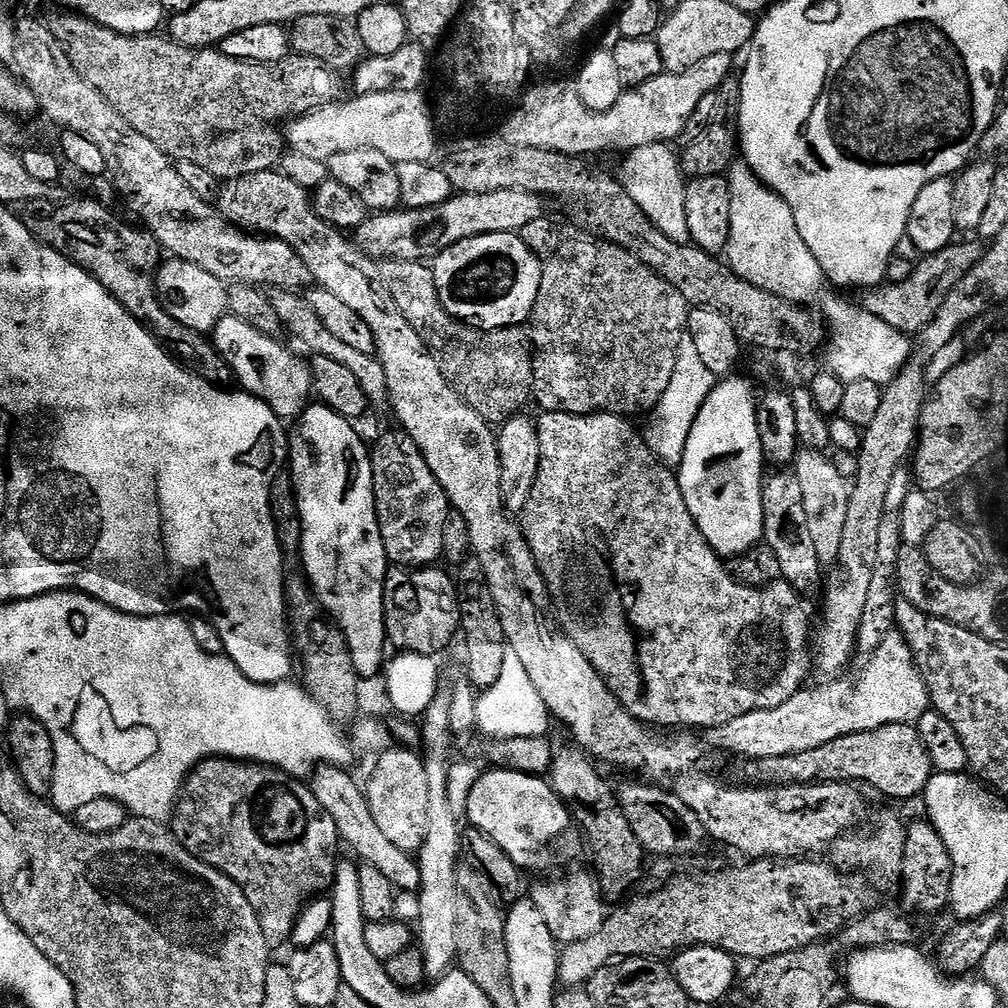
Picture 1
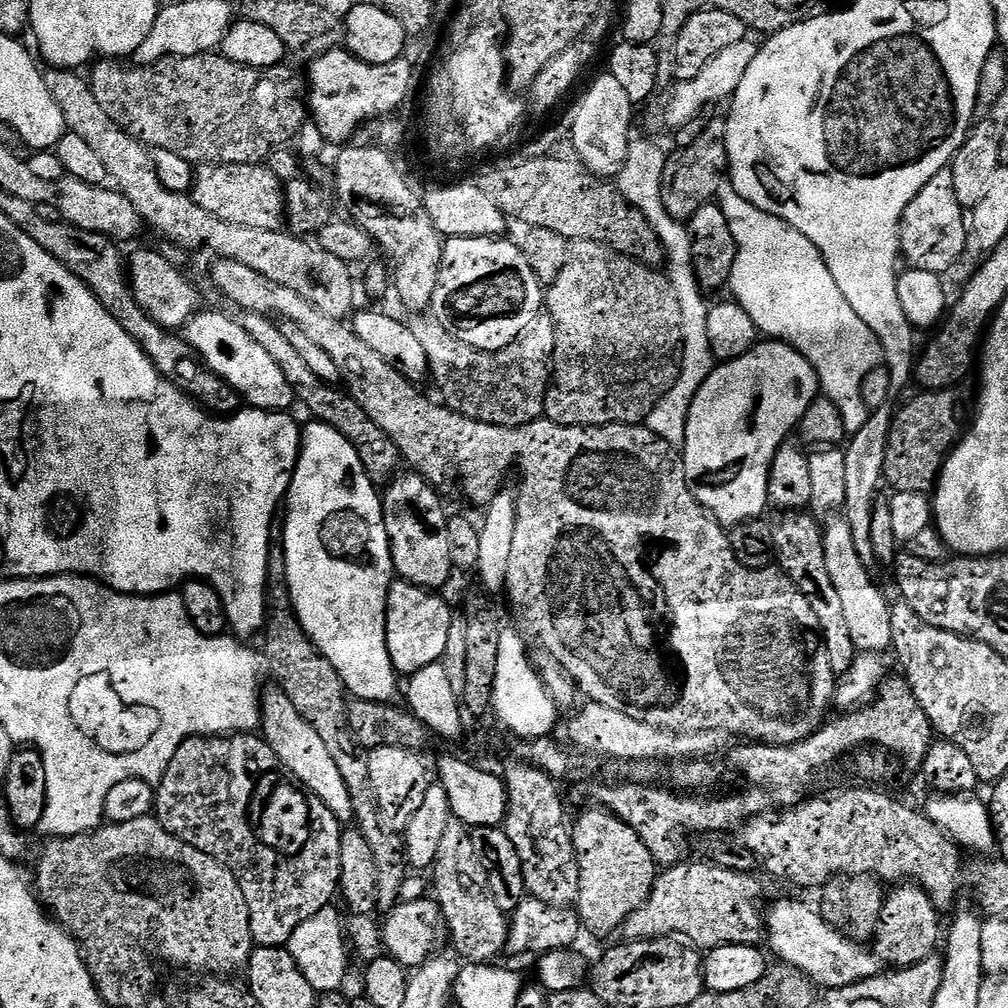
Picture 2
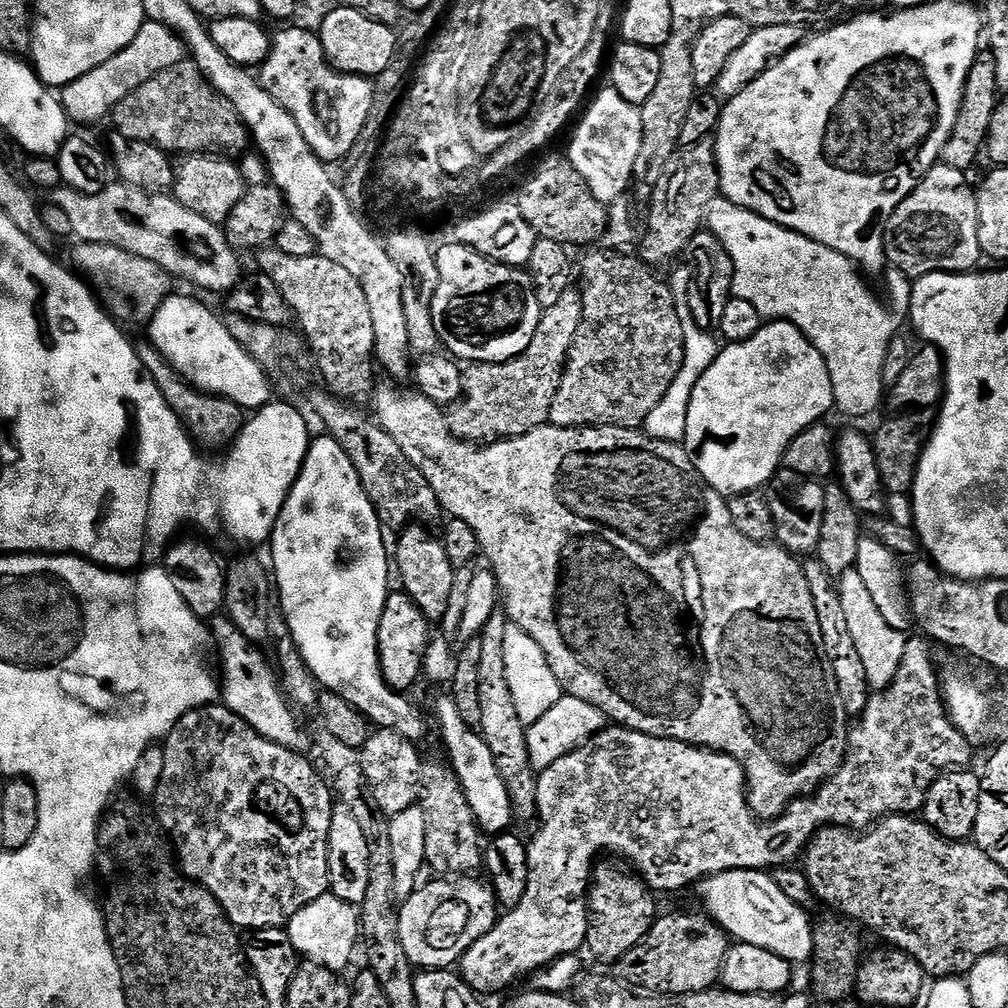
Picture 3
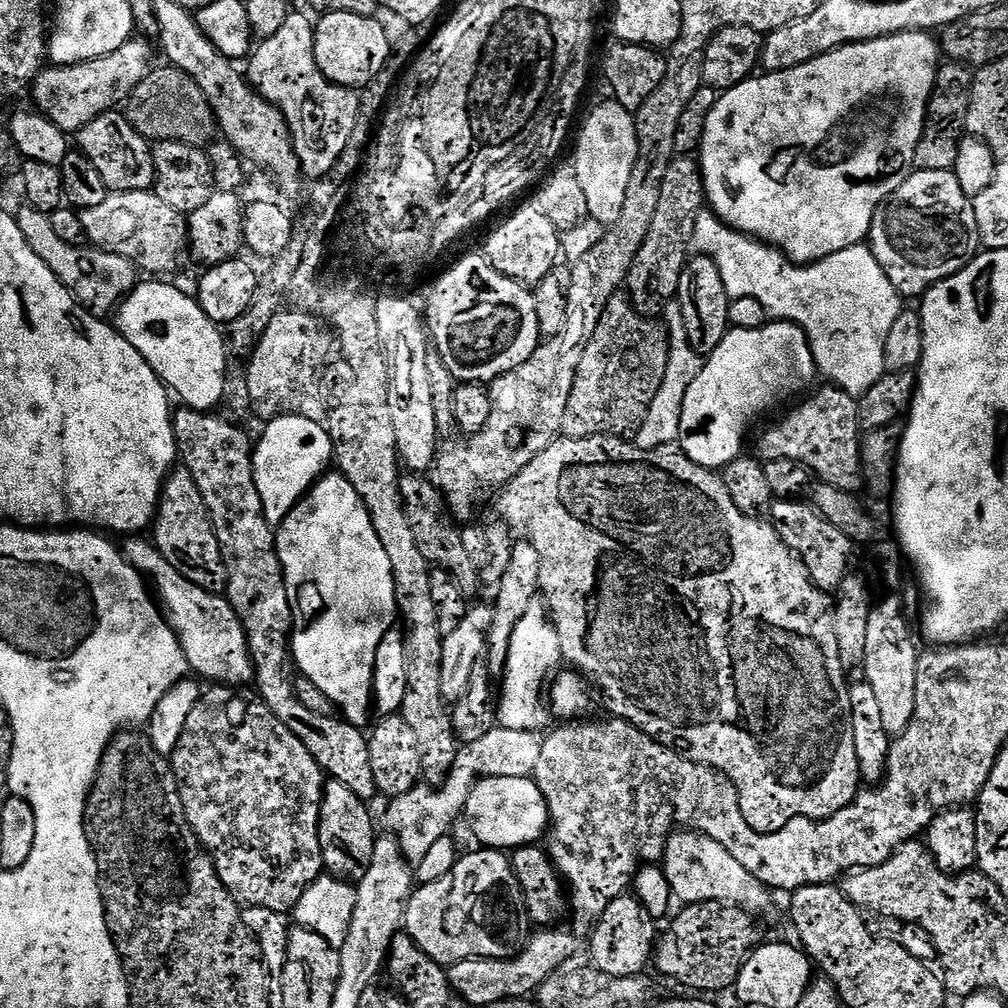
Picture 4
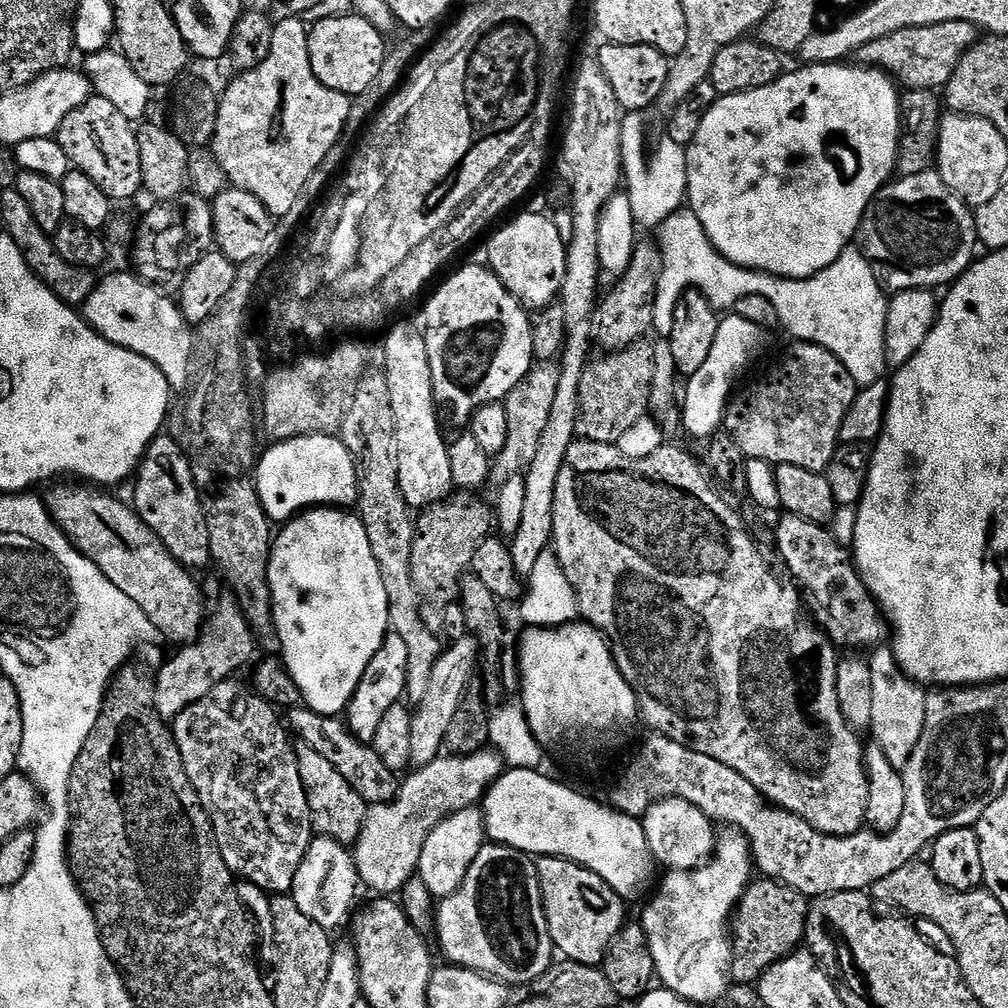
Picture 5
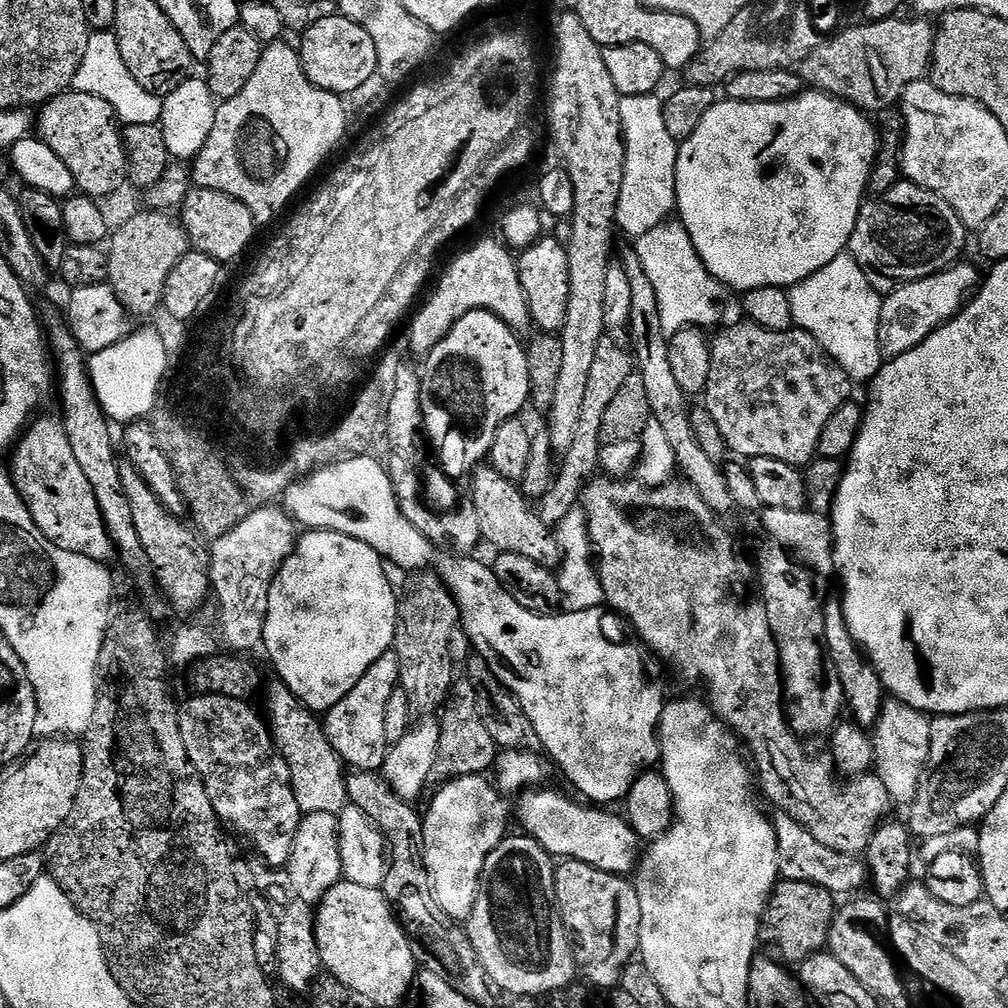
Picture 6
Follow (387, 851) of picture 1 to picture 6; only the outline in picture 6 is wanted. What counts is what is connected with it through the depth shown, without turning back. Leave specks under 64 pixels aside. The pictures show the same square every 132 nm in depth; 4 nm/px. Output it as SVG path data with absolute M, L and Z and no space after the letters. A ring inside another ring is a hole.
M52 416L39 420L17 439L11 449L10 475L14 486L30 510L38 530L42 530L42 534L46 534L58 550L107 565L108 559L117 555L117 550L112 535L104 525L98 498L94 498L94 486L86 482L82 466L78 466L78 461L74 459L74 449L70 446L70 438L66 438L63 423Z

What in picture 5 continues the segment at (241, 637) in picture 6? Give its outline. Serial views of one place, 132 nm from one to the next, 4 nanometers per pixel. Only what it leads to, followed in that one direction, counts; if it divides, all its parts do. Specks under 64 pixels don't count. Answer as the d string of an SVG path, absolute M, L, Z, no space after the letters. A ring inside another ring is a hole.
M232 598L222 601L217 606L216 613L213 616L211 613L210 619L205 623L200 639L173 651L176 653L161 666L160 673L158 671L155 673L156 705L160 717L166 722L175 720L178 714L182 714L182 710L186 710L186 706L206 698L206 694L210 694L210 690L214 690L214 686L235 677L237 675L236 671L255 654L256 640L258 640L257 633L253 632L251 625L245 619L243 609L240 608L237 601Z

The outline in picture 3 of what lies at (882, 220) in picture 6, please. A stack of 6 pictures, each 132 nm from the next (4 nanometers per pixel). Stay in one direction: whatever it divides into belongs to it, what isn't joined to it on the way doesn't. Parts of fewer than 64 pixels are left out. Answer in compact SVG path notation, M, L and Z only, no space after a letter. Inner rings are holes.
M942 162L935 164L924 176L924 181L904 199L883 221L884 255L892 268L902 270L910 278L935 272L971 272L982 260L978 242L977 189L968 185L969 177Z

